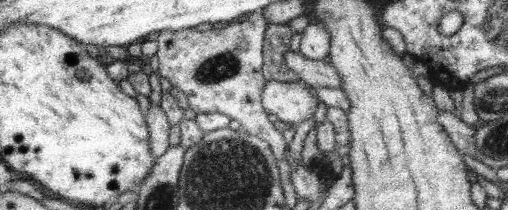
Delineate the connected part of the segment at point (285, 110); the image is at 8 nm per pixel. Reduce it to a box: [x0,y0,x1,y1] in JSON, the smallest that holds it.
[261,80,318,125]

